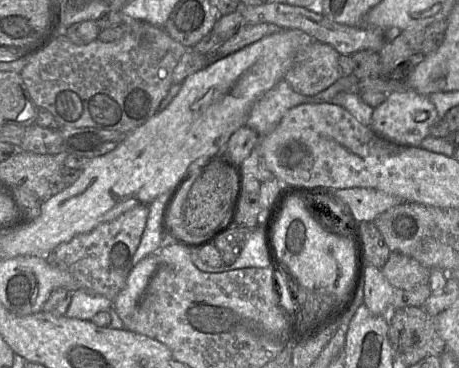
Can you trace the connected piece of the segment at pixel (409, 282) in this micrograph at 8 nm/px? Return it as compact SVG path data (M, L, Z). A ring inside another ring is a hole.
M394 252L390 253L381 271L392 287L400 289L428 284L431 272L417 260Z

